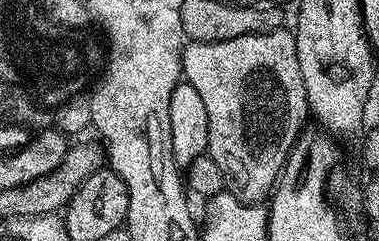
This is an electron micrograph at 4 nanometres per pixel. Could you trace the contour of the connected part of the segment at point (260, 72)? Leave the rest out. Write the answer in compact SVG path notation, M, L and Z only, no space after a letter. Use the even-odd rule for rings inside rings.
M282 29L271 33L263 33L262 35L235 37L231 41L219 41L218 43L186 42L182 53L181 74L184 82L195 85L200 99L203 100L203 106L207 108L207 121L209 122L209 150L207 154L215 161L215 165L219 165L228 190L232 191L238 199L245 203L261 203L276 187L277 179L281 176L281 170L285 168L287 157L306 126L305 118L308 120L311 115L307 93L303 85L303 73L299 73L299 57L297 56L297 41L294 32L289 29Z

